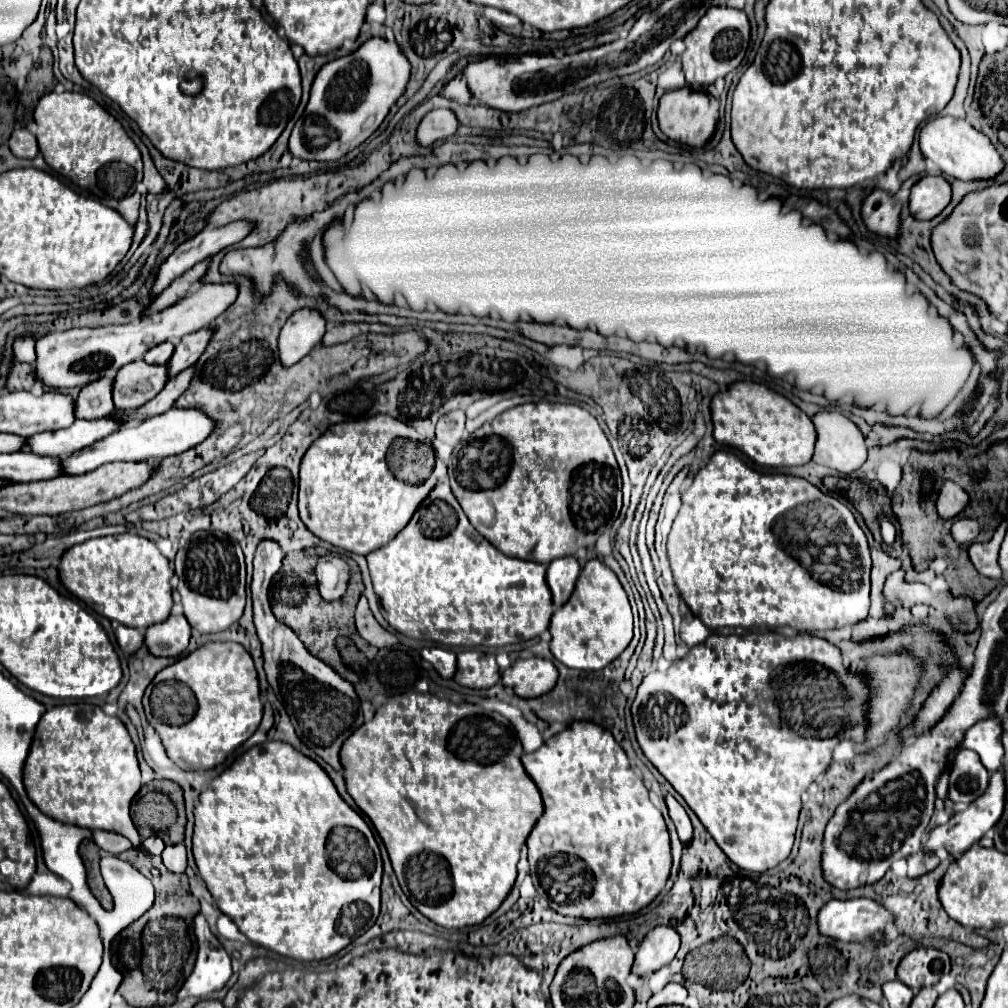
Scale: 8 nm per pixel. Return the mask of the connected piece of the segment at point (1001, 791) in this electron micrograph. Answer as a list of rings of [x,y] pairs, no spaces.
[[[994,772],[992,778],[990,778],[990,786],[988,790],[976,798],[964,812],[958,812],[950,818],[948,824],[944,826],[936,826],[932,832],[930,832],[930,838],[928,838],[928,844],[926,844],[926,850],[930,852],[936,852],[940,848],[944,848],[946,852],[950,854],[962,854],[966,852],[972,844],[976,844],[1002,816],[1002,808],[1004,808],[1004,798],[1006,798],[1006,784],[1002,784],[1002,772]]]

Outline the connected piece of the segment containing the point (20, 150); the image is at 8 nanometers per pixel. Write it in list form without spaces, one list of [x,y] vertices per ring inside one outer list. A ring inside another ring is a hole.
[[[18,128],[10,136],[10,150],[18,158],[34,158],[38,154],[36,136],[26,128]]]

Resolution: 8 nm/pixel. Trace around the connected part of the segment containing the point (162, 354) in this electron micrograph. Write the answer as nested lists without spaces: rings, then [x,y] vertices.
[[[162,342],[162,344],[154,346],[154,348],[150,348],[150,350],[144,354],[144,360],[146,360],[148,364],[166,364],[166,362],[170,360],[172,352],[174,352],[174,344]]]

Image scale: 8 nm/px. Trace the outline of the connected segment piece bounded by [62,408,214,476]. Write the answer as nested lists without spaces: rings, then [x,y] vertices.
[[[170,408],[168,412],[152,416],[136,426],[122,426],[118,432],[112,432],[110,436],[98,440],[98,444],[92,444],[82,452],[74,452],[70,458],[62,458],[62,474],[84,474],[108,462],[156,462],[200,444],[212,432],[212,428],[214,422],[202,410]]]

